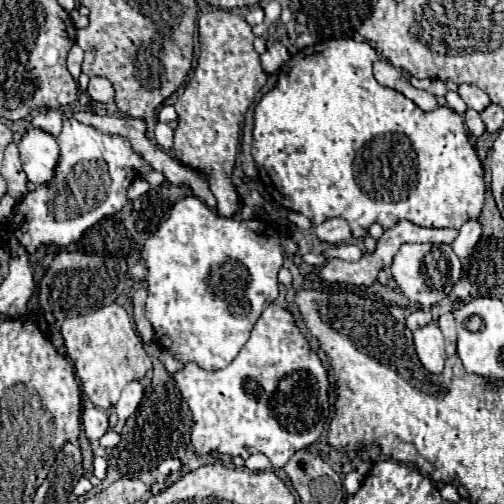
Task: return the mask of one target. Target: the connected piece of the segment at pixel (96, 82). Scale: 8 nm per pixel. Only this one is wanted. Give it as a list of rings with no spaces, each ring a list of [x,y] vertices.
[[[93,76],[93,78],[89,80],[87,92],[89,92],[89,98],[91,98],[91,100],[95,100],[95,102],[105,102],[105,104],[113,102],[113,96],[115,96],[111,82],[109,82],[107,78],[101,78],[101,76]]]

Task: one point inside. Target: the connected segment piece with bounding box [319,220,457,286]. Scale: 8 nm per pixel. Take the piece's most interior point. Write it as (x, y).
(364, 272)

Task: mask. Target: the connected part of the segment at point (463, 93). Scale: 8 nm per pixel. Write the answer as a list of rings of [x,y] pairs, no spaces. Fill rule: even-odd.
[[[461,84],[457,92],[459,92],[459,96],[463,98],[463,102],[465,102],[469,108],[477,110],[477,112],[485,110],[485,108],[491,104],[489,96],[487,96],[483,90],[479,90],[477,86],[471,86],[471,84]]]

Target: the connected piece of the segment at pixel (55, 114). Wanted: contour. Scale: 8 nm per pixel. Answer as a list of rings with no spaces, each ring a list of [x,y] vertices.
[[[47,108],[39,110],[39,114],[31,120],[31,124],[43,128],[45,132],[49,132],[53,136],[57,136],[61,132],[61,128],[63,128],[63,112],[47,110]]]

